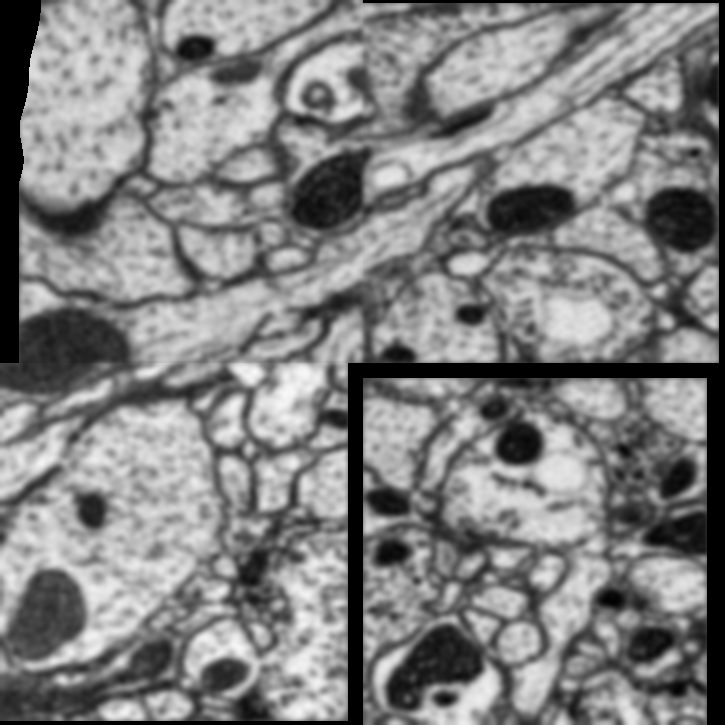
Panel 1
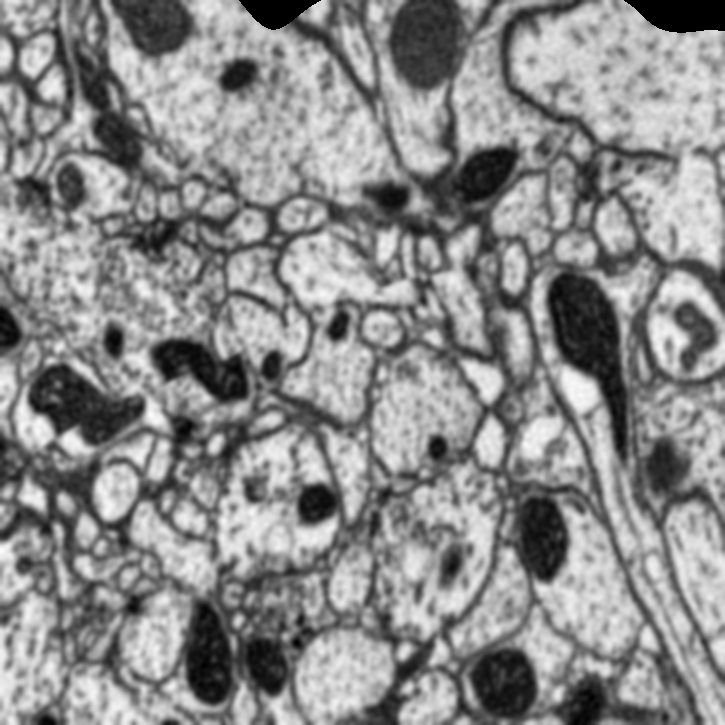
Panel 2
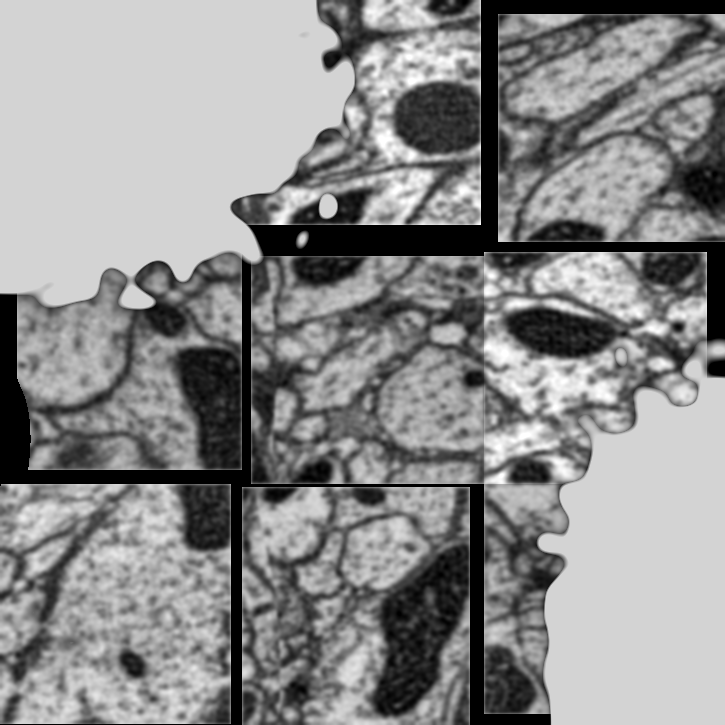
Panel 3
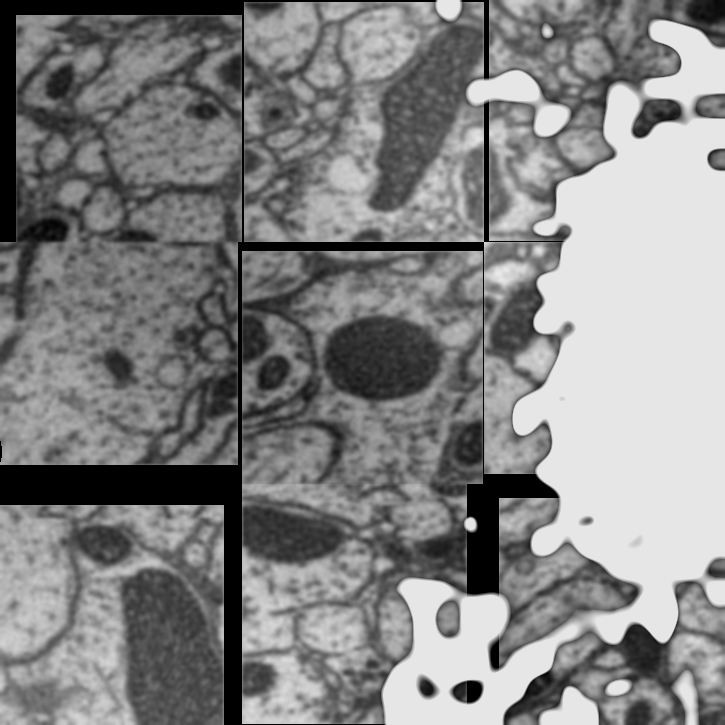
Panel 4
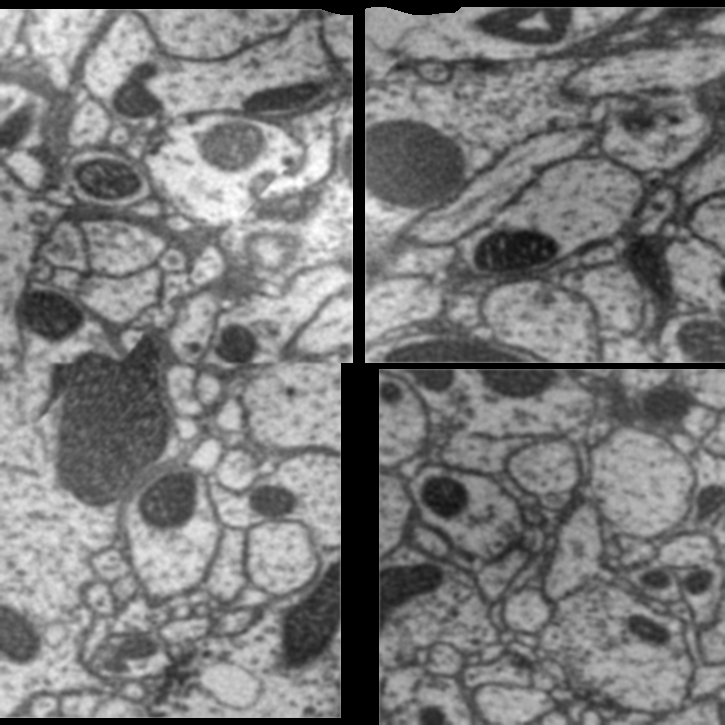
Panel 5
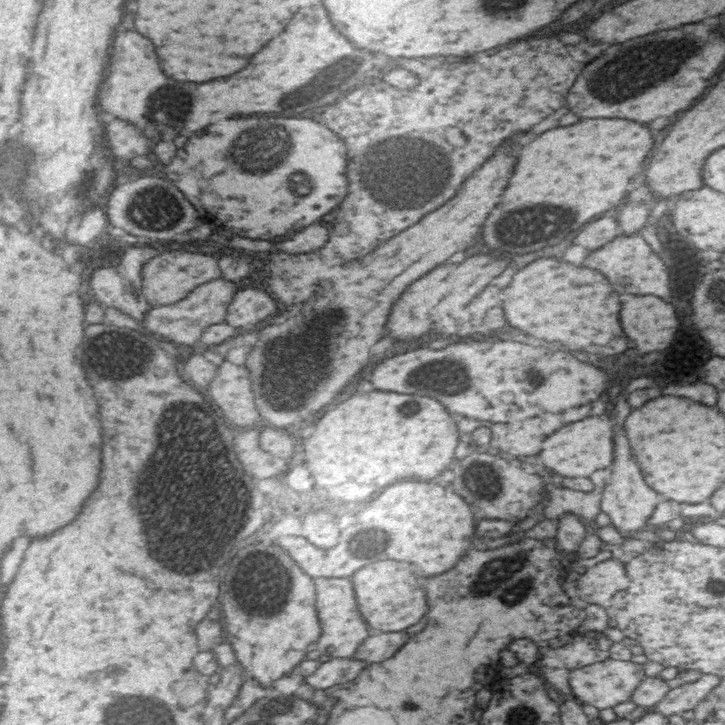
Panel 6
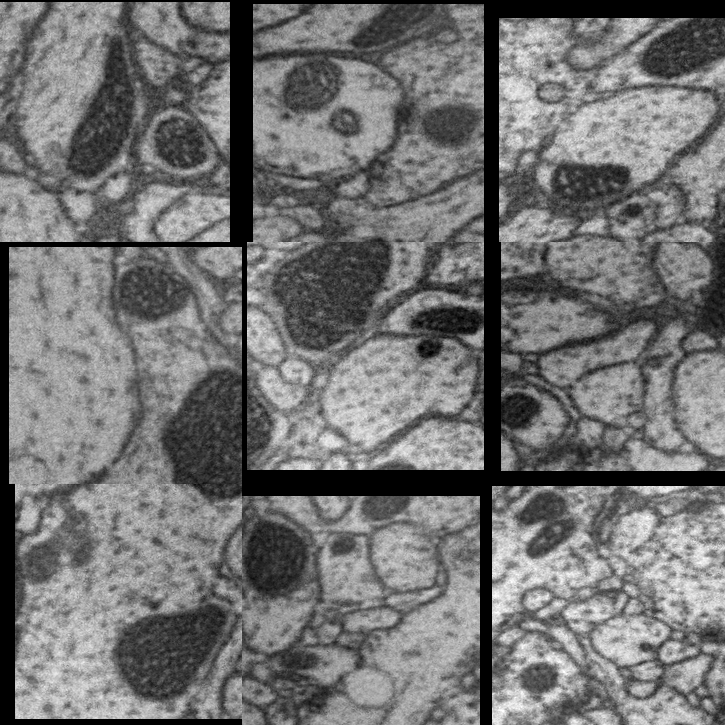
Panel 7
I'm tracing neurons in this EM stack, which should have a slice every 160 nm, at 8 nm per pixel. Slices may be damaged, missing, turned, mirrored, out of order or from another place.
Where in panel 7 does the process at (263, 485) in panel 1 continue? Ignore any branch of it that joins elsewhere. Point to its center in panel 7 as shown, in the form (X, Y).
(349, 583)

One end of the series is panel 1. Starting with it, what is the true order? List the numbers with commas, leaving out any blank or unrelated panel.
1, 2, 3, 4, 5, 6, 7

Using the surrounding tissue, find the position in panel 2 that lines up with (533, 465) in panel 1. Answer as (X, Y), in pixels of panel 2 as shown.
(293, 513)

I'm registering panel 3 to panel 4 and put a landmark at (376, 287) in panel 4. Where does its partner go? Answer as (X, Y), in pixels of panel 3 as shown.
(440, 49)

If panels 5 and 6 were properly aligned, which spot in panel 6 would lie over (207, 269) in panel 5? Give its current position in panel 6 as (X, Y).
(238, 310)

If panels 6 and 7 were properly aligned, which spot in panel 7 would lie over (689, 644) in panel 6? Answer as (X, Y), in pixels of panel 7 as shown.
(708, 606)

